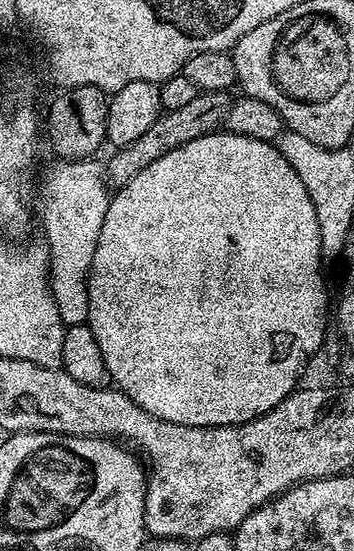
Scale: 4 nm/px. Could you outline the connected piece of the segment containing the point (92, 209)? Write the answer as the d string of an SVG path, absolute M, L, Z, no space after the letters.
M70 161L65 164L65 166L67 166L66 171L60 172L59 175L53 175L50 171L44 172L42 175L42 227L46 230L44 244L49 251L48 278L51 293L54 295L56 308L59 309L60 317L63 319L66 327L80 327L86 323L86 318L88 317L88 285L86 284L86 280L90 273L92 257L96 253L96 241L100 241L100 229L104 225L104 213L108 213L108 205L110 204L107 184L99 172L98 175L94 172L92 163L93 162L90 161Z

